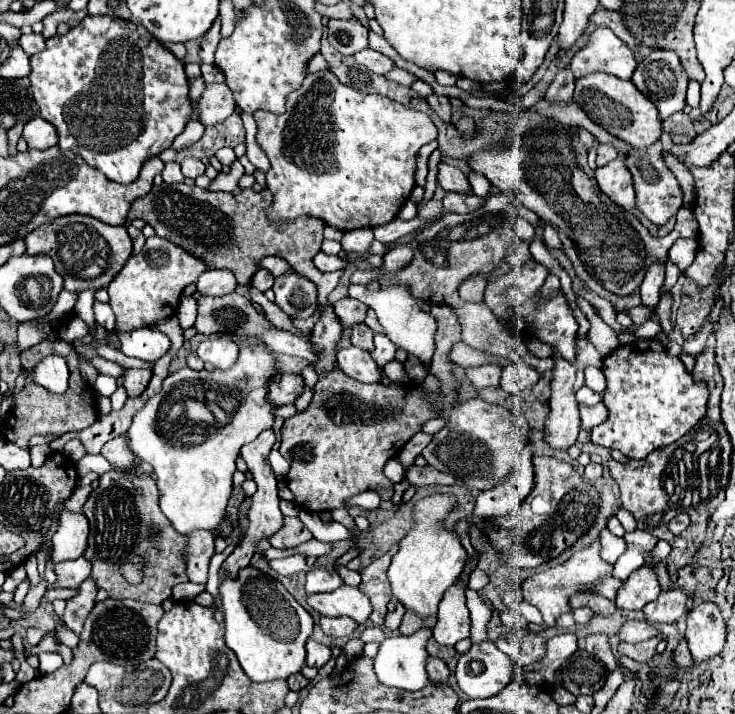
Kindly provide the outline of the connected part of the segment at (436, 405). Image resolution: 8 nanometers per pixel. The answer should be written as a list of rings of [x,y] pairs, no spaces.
[[[431,304],[431,314],[437,320],[437,336],[435,344],[437,350],[433,354],[433,366],[431,374],[441,382],[441,394],[425,392],[421,386],[401,386],[401,384],[363,384],[359,380],[347,378],[337,366],[331,370],[331,374],[325,374],[315,384],[315,394],[305,412],[295,414],[293,418],[287,418],[281,430],[281,448],[279,452],[289,460],[291,470],[287,474],[287,486],[297,496],[297,504],[311,512],[325,512],[341,508],[343,502],[355,494],[361,494],[365,490],[373,490],[377,486],[393,486],[383,476],[383,466],[389,458],[393,458],[409,440],[413,434],[421,432],[423,424],[431,418],[439,418],[445,410],[457,402],[457,388],[459,380],[453,374],[453,362],[449,358],[449,352],[455,342],[461,340],[461,326],[459,318],[453,312],[453,308],[443,304]]]

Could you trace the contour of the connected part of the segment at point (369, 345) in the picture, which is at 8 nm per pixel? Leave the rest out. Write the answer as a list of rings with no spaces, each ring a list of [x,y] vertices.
[[[359,324],[353,328],[353,334],[351,334],[351,342],[361,348],[361,350],[367,350],[371,352],[373,350],[373,330],[367,326],[367,324]]]

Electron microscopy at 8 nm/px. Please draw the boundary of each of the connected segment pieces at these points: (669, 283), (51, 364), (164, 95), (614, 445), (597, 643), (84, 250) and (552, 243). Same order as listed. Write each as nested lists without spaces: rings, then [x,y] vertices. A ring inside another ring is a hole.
[[[667,264],[667,274],[665,274],[665,282],[663,282],[663,286],[661,286],[661,292],[671,290],[671,288],[675,286],[675,282],[677,282],[679,274],[681,274],[681,272],[679,272],[673,264]]]
[[[51,356],[51,358],[45,358],[37,364],[35,370],[29,371],[23,369],[24,374],[31,374],[31,378],[41,384],[43,388],[51,390],[51,392],[57,392],[57,394],[63,394],[67,390],[67,380],[69,380],[69,368],[65,364],[63,358],[57,358],[57,356]],[[61,360],[61,366],[57,364]]]
[[[85,16],[65,36],[51,36],[47,40],[47,48],[43,52],[31,56],[31,68],[33,70],[31,70],[31,76],[29,78],[31,78],[33,98],[35,98],[35,102],[37,102],[39,110],[41,110],[41,116],[57,128],[59,148],[63,148],[63,150],[75,150],[79,156],[85,158],[85,162],[89,166],[95,166],[109,180],[115,180],[119,184],[131,184],[139,176],[139,170],[145,164],[145,160],[149,160],[151,156],[157,156],[163,150],[171,148],[173,140],[183,132],[185,124],[191,118],[191,106],[189,106],[189,100],[187,100],[189,80],[185,76],[183,62],[177,60],[163,44],[159,44],[155,38],[151,38],[151,34],[147,34],[147,30],[143,30],[143,26],[133,24],[129,20],[121,20],[121,18],[113,18],[113,16]]]
[[[655,340],[619,346],[603,360],[603,374],[609,380],[609,390],[603,394],[609,418],[591,430],[593,444],[619,450],[627,458],[639,460],[651,450],[679,440],[705,416],[707,386],[695,382],[683,362],[677,356],[669,356]]]
[[[591,634],[585,638],[585,650],[595,654],[597,658],[601,658],[607,666],[607,670],[615,670],[617,668],[617,660],[613,658],[613,652],[609,648],[609,636],[607,634]]]
[[[83,214],[59,216],[53,222],[41,224],[25,236],[25,244],[27,254],[47,254],[53,258],[57,272],[65,280],[65,290],[71,292],[83,292],[87,288],[105,288],[115,278],[115,274],[119,274],[119,270],[125,266],[133,250],[125,226],[109,226]],[[93,264],[101,268],[99,276],[89,276]]]
[[[545,224],[545,232],[543,232],[543,242],[549,250],[561,250],[561,240],[559,240],[559,234],[553,226]]]

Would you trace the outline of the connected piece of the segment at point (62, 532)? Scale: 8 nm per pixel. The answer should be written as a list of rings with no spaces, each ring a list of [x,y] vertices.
[[[61,512],[61,524],[53,534],[53,564],[79,558],[87,548],[89,522],[83,512]]]

